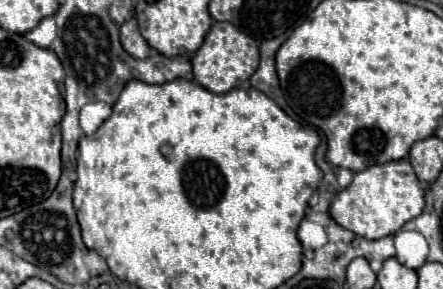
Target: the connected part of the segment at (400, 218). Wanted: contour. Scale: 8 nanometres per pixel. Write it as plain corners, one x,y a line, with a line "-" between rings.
407,158
397,162
387,162
383,166
369,166
363,172
357,172
351,186
335,196
331,202
331,216
343,228
375,240
383,236
391,236
401,230
405,222
419,216
425,206
425,192
421,182
417,180

